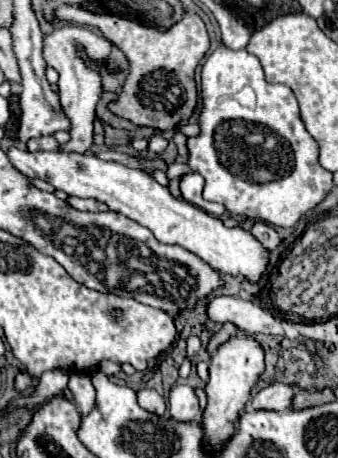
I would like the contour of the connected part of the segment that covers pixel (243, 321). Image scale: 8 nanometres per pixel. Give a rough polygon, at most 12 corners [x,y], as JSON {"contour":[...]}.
{"contour":[[214,297],[208,313],[244,333],[284,335],[284,319],[242,297]]}

